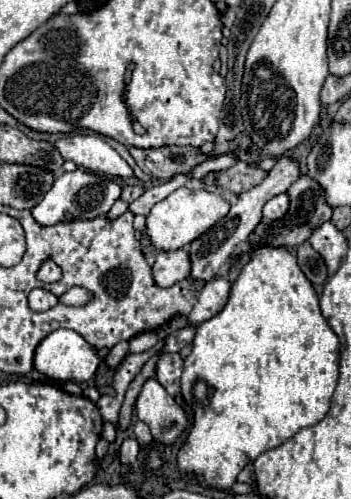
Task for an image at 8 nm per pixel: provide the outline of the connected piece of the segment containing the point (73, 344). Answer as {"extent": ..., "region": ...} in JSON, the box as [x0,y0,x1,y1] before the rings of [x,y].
{"extent":[34,330,102,382],"region":[[[54,330],[42,344],[38,344],[38,352],[34,356],[34,366],[38,372],[54,378],[54,380],[76,380],[76,382],[88,382],[96,376],[98,366],[102,364],[102,358],[98,356],[96,348],[90,346],[78,332],[74,330]]]}

